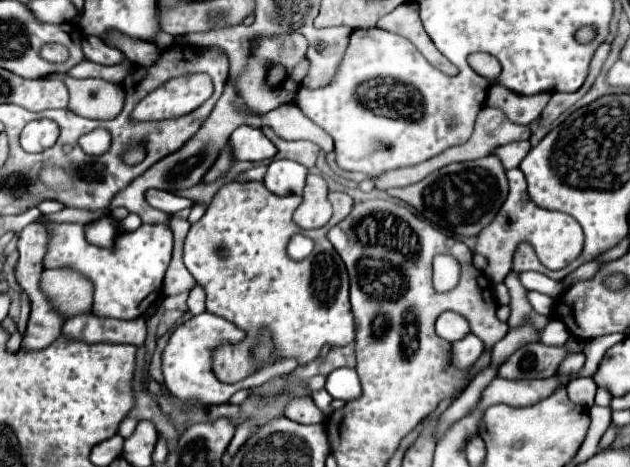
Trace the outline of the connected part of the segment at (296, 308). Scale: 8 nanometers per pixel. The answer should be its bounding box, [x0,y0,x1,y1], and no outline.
[184,181,354,383]

